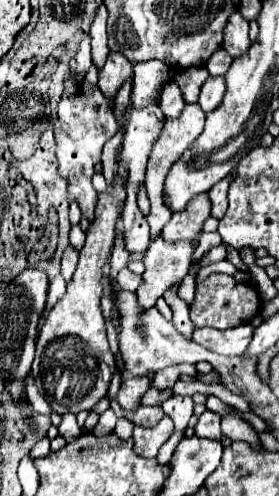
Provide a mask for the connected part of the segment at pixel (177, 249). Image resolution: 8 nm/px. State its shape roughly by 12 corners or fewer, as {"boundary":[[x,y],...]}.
{"boundary":[[161,235],[145,251],[141,307],[151,307],[191,263],[195,245]]}

